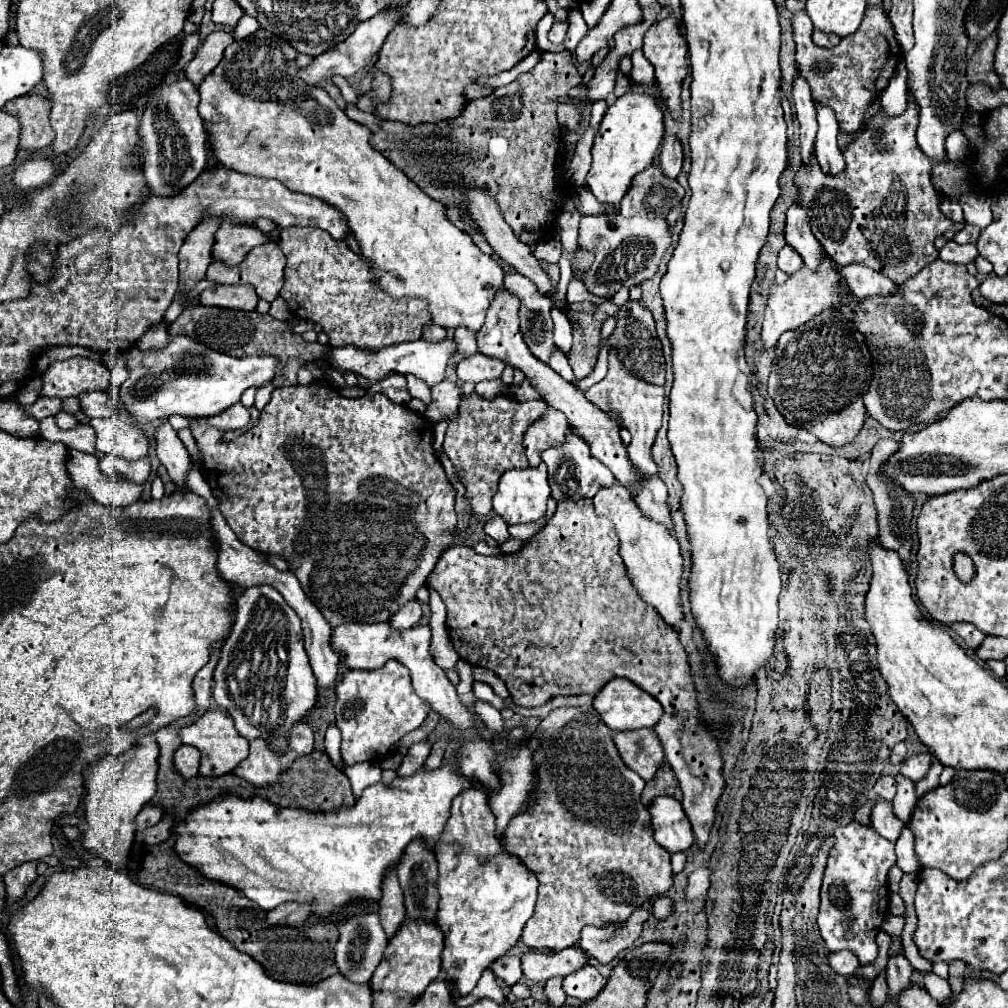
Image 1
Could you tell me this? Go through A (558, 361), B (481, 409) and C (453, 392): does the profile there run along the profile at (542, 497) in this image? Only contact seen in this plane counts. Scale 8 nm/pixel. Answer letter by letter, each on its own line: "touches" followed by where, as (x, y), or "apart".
A: apart
B: touches (498, 484)
C: apart

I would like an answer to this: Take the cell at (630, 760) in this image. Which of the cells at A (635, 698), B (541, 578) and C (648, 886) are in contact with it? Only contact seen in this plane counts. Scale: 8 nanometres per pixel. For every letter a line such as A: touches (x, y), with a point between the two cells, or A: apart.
A: touches (633, 730)
B: touches (661, 743)
C: touches (623, 760)

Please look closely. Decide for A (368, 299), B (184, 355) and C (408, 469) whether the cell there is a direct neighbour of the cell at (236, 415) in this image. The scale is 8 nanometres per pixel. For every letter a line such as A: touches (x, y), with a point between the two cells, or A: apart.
A: apart
B: touches (224, 411)
C: touches (214, 425)

